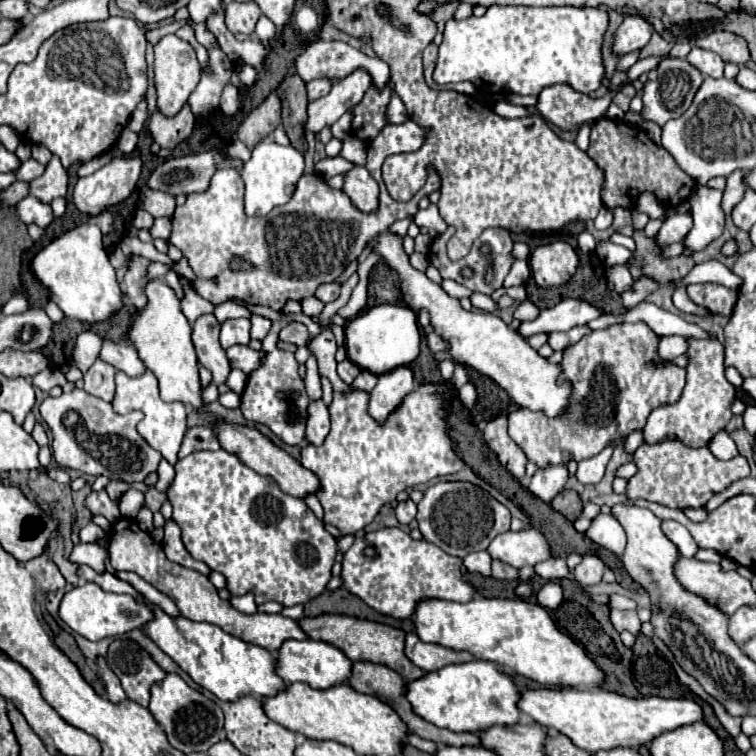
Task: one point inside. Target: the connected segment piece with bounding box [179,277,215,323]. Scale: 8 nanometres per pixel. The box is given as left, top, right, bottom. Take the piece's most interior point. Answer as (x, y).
(193, 306)

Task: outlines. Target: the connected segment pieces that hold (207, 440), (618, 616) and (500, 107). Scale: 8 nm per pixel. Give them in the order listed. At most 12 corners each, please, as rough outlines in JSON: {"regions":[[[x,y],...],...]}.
{"regions":[[[211,427],[185,433],[179,459],[201,449],[219,449]],[[611,609],[611,623],[617,631],[639,633],[637,611]],[[497,102],[494,111],[507,119],[530,115],[526,107]]]}

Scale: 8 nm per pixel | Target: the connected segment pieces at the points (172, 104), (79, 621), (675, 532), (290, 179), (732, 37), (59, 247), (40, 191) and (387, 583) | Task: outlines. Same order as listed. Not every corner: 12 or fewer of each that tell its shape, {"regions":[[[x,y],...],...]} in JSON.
{"regions":[[[191,43],[155,45],[157,107],[175,115],[199,83]],[[97,583],[65,593],[59,617],[101,641],[141,627],[153,615],[131,595]],[[663,521],[661,529],[683,557],[695,555],[697,543],[677,521]],[[263,139],[239,171],[245,213],[285,205],[303,175],[303,155]],[[715,31],[697,39],[701,49],[723,61],[745,65],[749,49],[745,39],[729,31]],[[97,225],[31,259],[69,319],[105,321],[121,305]],[[55,155],[41,177],[31,181],[31,195],[45,203],[63,197],[69,175]],[[397,527],[355,539],[345,589],[395,619],[475,589],[459,557]]]}

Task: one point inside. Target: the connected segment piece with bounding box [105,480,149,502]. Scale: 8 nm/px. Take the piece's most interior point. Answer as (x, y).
(115, 489)

